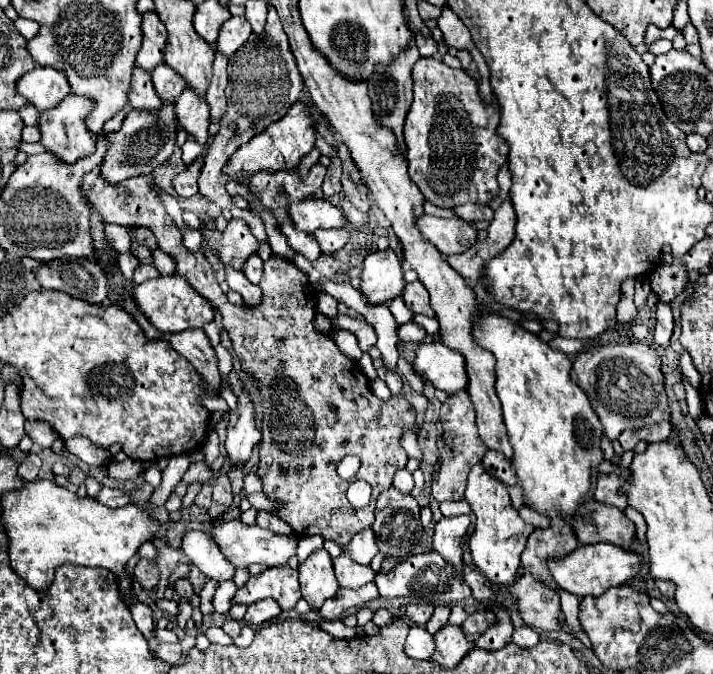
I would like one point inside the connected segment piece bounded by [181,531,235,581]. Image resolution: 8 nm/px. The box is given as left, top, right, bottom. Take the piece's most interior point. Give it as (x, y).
(201, 551)

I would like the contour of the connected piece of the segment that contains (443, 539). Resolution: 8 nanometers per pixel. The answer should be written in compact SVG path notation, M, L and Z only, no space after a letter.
M469 515L459 517L441 517L435 525L433 551L437 551L447 563L457 567L457 573L463 577L461 537L469 527Z

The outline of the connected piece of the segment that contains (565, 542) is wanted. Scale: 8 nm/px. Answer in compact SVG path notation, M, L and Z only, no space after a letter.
M553 517L547 529L535 529L529 535L527 547L523 551L523 563L533 563L533 577L539 577L547 587L557 591L557 585L547 571L547 559L567 555L577 547L577 543L579 541L573 527L567 521Z

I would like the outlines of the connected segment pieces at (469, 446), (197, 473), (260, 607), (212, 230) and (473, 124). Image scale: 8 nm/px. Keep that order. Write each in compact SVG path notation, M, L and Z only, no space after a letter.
M457 391L449 395L449 399L441 405L439 419L437 419L437 447L439 447L439 457L441 457L441 471L439 477L431 481L431 495L437 501L461 501L465 487L467 487L467 475L473 465L481 461L485 455L487 447L483 439L477 433L477 423L475 423L475 409L473 403L467 395L467 391Z
M198 462L197 465L190 465L189 469L183 475L183 480L207 481L213 476L213 471L206 462Z
M263 599L259 603L253 603L247 607L247 615L245 615L245 621L249 625L261 625L273 617L277 617L281 613L281 607L277 605L277 601L273 599Z
M205 215L201 219L201 235L205 237L211 253L225 265L237 271L243 269L243 263L259 247L259 241L251 235L243 219L231 219L225 231L217 231L213 219Z
M421 57L413 65L413 103L405 119L405 159L409 163L411 181L419 187L427 201L437 207L459 207L465 203L489 205L493 199L499 197L497 173L509 155L509 143L505 143L505 139L501 139L501 135L497 133L499 117L499 103L483 103L477 79L463 69L451 69L435 57Z

